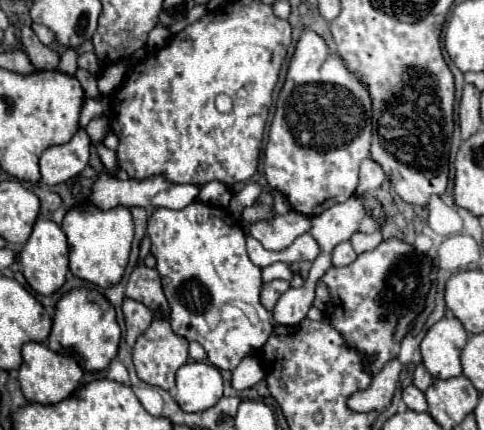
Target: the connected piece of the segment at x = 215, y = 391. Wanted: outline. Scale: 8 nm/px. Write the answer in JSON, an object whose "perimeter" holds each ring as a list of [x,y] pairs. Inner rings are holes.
{"perimeter":[[[193,361],[177,371],[175,401],[187,413],[197,413],[213,407],[223,397],[223,379],[215,365]]]}

